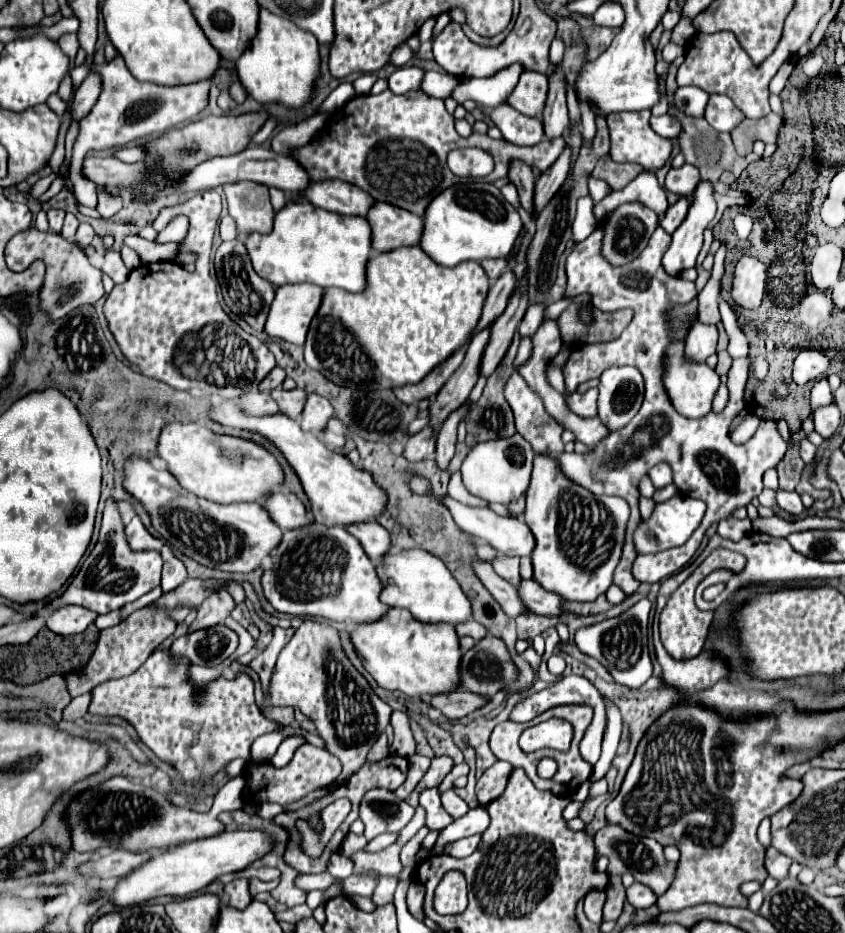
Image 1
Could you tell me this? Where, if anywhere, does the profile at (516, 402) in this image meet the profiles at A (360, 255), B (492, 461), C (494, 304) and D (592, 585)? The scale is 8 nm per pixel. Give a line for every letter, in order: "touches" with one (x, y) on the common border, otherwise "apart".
A: apart
B: touches (527, 441)
C: apart
D: touches (546, 454)

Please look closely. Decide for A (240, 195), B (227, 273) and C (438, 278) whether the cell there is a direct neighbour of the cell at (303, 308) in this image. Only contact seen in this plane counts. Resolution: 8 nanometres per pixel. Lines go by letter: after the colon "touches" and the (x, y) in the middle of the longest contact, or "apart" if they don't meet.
A: apart
B: touches (269, 310)
C: touches (313, 317)

